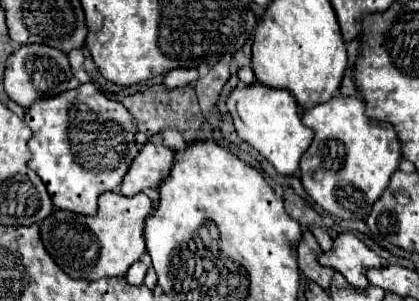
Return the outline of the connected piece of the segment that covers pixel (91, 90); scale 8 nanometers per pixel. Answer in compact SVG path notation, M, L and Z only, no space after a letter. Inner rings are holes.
M84 83L52 99L34 103L24 121L34 133L28 141L32 153L28 167L46 183L54 209L60 211L94 215L98 197L104 191L120 187L140 151L140 143L136 141L138 125L132 113L124 105L106 99L94 83Z

